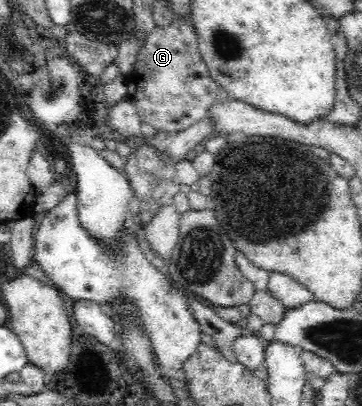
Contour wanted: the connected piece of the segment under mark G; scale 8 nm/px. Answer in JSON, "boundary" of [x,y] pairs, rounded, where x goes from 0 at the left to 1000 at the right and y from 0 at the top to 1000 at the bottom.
{"boundary":[[[481,44],[467,64],[450,69],[428,64],[423,79],[412,79],[403,89],[378,135],[378,153],[351,185],[345,244],[370,261],[390,300],[414,305],[431,328],[489,328],[522,315],[530,305],[566,291],[566,276],[572,276],[577,259],[588,256],[599,241],[605,212],[580,190],[550,126],[544,81],[519,47]]]}

